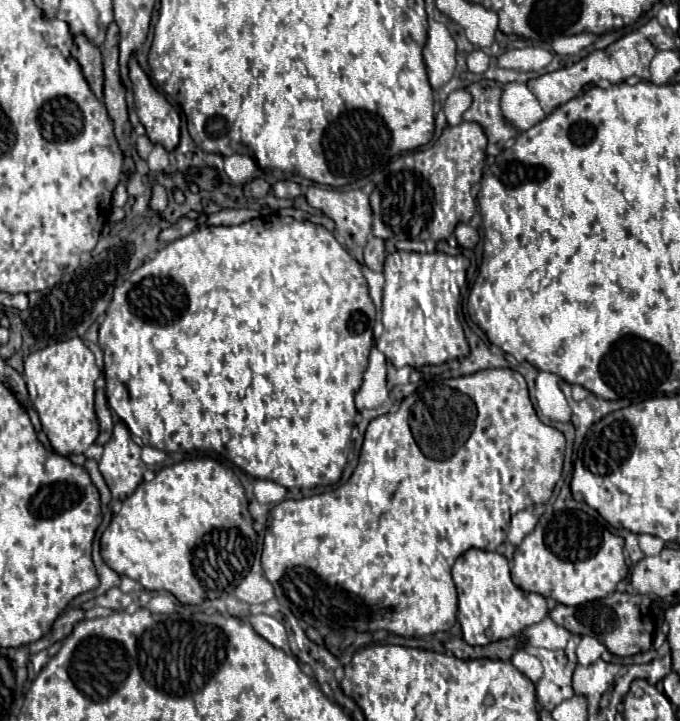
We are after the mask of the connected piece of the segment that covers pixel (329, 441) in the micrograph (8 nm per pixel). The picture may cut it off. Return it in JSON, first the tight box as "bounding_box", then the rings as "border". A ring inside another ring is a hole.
{"bounding_box":[99,216,375,488],"border":[[[261,216],[255,218],[251,222],[245,224],[237,224],[237,226],[199,226],[197,230],[193,230],[189,236],[179,238],[171,244],[167,244],[165,248],[161,248],[155,258],[147,260],[143,266],[139,266],[121,286],[115,288],[113,292],[113,300],[105,312],[105,320],[99,328],[99,346],[105,354],[105,396],[109,402],[109,408],[127,424],[127,428],[131,430],[131,434],[141,440],[141,444],[145,446],[153,446],[159,448],[163,452],[183,452],[183,450],[217,450],[217,452],[225,452],[225,456],[237,464],[241,470],[245,470],[247,474],[251,474],[253,478],[265,478],[265,480],[273,480],[285,488],[315,488],[319,484],[333,484],[341,478],[341,472],[345,468],[347,456],[349,456],[349,444],[351,444],[351,430],[353,430],[353,422],[355,422],[355,392],[361,386],[363,380],[363,372],[367,368],[369,362],[369,350],[373,346],[373,324],[375,324],[375,308],[373,302],[369,298],[369,288],[365,282],[365,276],[361,272],[361,264],[335,240],[335,236],[309,220],[297,220],[297,218],[289,218],[289,216]]]}

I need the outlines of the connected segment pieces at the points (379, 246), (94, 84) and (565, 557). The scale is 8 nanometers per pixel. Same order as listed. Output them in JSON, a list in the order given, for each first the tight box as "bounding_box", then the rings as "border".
[{"bounding_box":[363,236,385,272],"border":[[[371,236],[367,240],[367,246],[363,248],[363,260],[365,260],[365,266],[373,272],[383,272],[383,262],[385,262],[385,246],[383,246],[383,240],[381,238],[375,238]]]},{"bounding_box":[73,36,103,100],"border":[[[75,36],[73,44],[73,58],[79,62],[83,76],[93,90],[93,94],[103,100],[103,66],[101,66],[101,50],[93,48],[85,36]]]},{"bounding_box":[511,510,627,606],"border":[[[551,510],[545,512],[535,530],[525,536],[525,540],[515,548],[515,558],[511,566],[513,584],[525,592],[541,594],[543,598],[553,598],[565,606],[579,606],[585,602],[593,602],[611,594],[627,576],[627,564],[623,556],[623,538],[611,534],[599,516],[589,516],[583,510]]]}]

